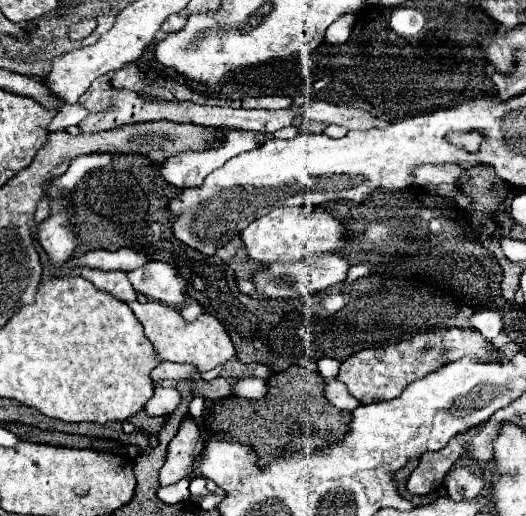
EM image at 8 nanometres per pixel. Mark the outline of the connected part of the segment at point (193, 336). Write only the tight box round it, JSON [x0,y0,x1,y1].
[128,300,234,372]

